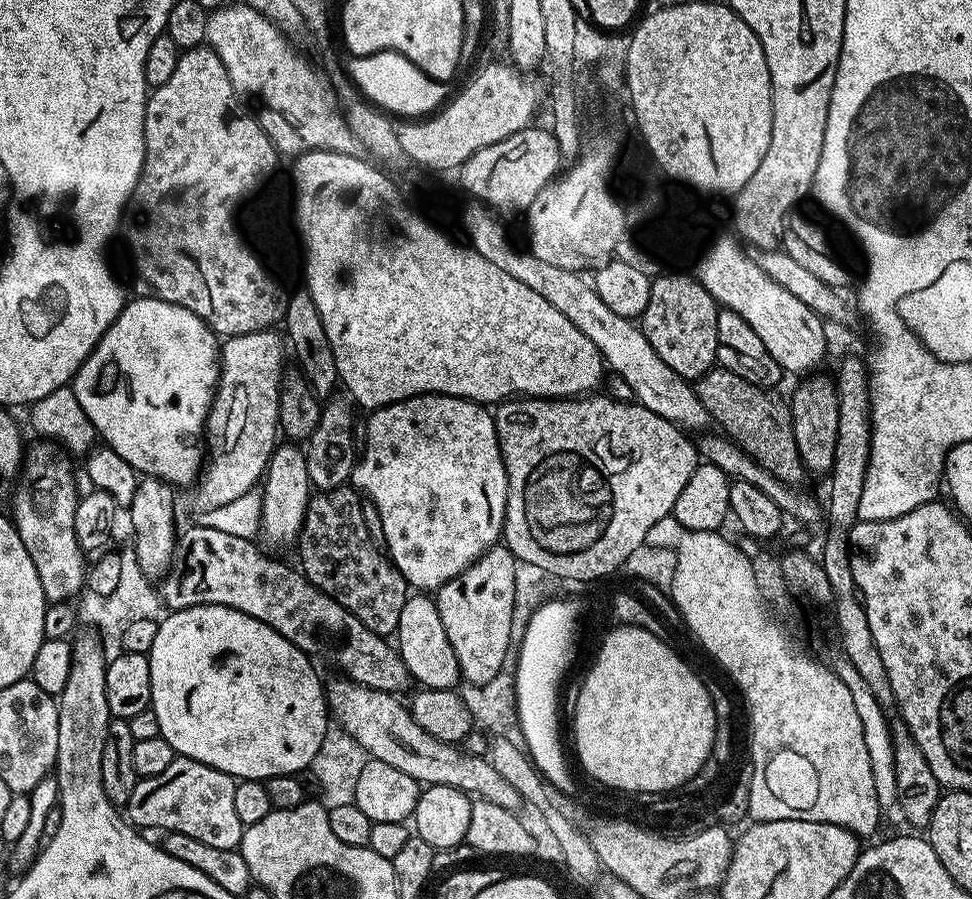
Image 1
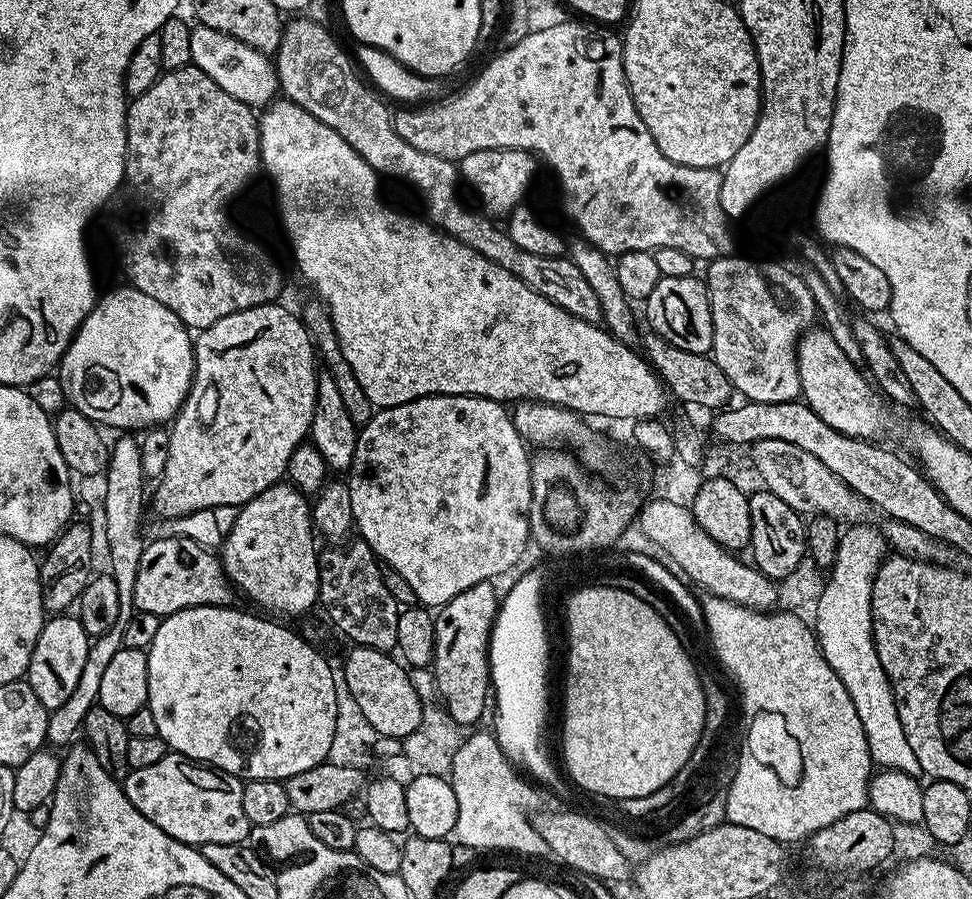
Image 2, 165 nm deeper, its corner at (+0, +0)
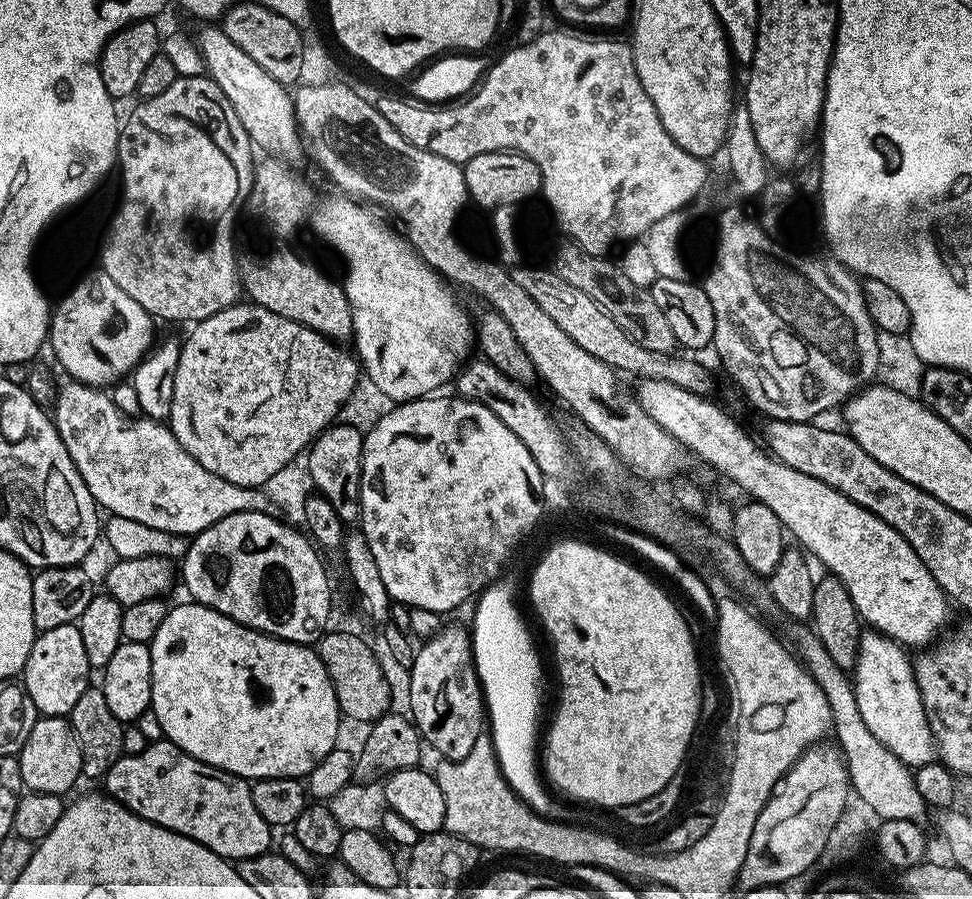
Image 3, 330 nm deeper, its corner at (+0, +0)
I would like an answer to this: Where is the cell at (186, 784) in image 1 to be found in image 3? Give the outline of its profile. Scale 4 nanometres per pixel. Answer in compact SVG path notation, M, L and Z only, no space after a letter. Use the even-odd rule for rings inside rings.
M167 738L149 742L146 750L142 750L142 754L120 756L118 762L114 762L114 766L110 766L110 770L104 773L102 783L104 783L103 791L107 795L122 806L126 806L134 814L206 846L226 861L239 862L246 858L261 856L273 847L274 829L254 807L249 781L243 776L215 768L186 754Z

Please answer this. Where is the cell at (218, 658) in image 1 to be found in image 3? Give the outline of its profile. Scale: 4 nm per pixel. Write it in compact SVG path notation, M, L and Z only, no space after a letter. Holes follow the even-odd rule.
M187 602L169 607L162 626L158 626L158 634L154 634L150 645L152 650L152 703L150 711L158 714L158 722L162 726L165 737L177 744L182 751L206 762L215 768L243 776L251 782L262 778L278 778L279 776L307 777L328 754L336 747L338 722L342 715L338 706L338 698L334 694L334 686L326 674L326 666L322 666L319 651L306 644L292 644L288 640L280 640L277 636L268 636L265 632L256 632L244 624L234 622L229 616L223 616L218 610L208 608L205 604Z

